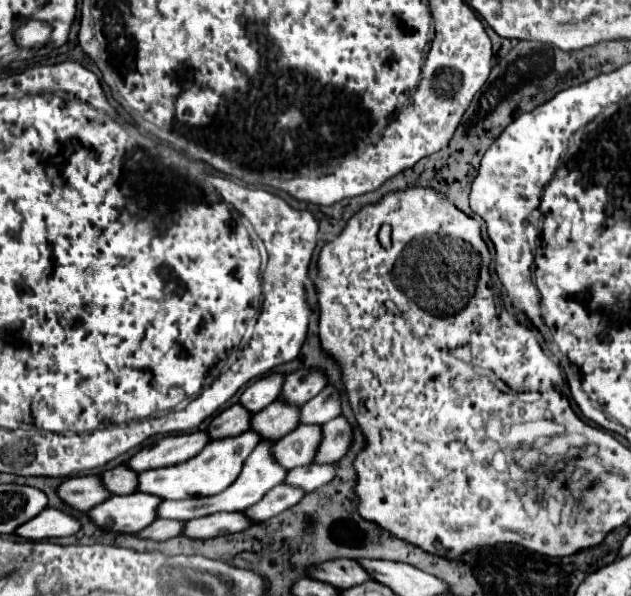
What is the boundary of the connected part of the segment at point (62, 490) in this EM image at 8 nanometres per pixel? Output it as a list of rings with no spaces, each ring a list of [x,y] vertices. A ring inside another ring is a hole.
[[[96,476],[68,478],[56,488],[56,494],[62,502],[66,502],[78,512],[86,512],[110,496],[104,494],[104,486],[100,486],[100,478]]]

